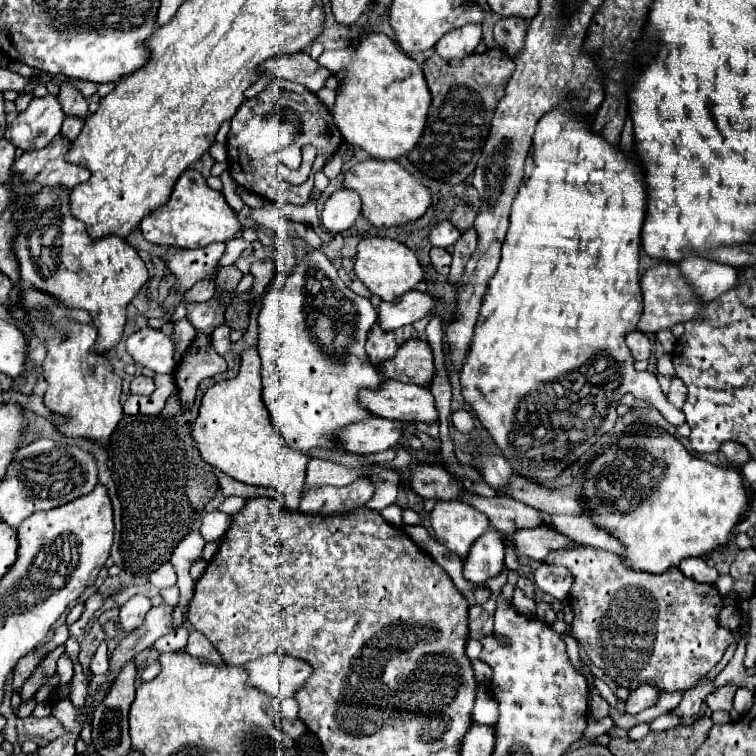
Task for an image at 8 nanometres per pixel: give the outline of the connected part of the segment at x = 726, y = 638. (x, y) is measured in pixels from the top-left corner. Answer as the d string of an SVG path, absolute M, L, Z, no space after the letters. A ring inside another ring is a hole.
M587 545L551 551L545 563L563 565L569 569L573 585L567 601L575 613L571 635L583 643L589 661L605 671L619 687L633 691L635 687L651 683L667 693L687 691L721 661L725 649L735 641L733 633L717 623L717 615L723 609L717 589L685 577L677 567L661 575L631 571L615 553Z

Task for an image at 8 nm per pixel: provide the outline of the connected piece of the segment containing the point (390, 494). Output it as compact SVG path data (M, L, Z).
M373 467L371 475L367 479L375 485L375 495L371 497L369 503L365 503L365 507L373 509L373 511L381 511L387 505L395 503L399 491L399 475L397 475L397 471Z

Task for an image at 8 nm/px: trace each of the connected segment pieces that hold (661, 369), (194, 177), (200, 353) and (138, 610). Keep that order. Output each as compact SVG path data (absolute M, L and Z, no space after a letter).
M667 353L657 359L657 373L659 375L665 375L665 377L675 377L675 369L673 369L671 357Z
M187 169L175 183L175 189L167 205L163 205L161 209L157 209L141 221L141 231L143 237L153 245L197 249L207 247L211 243L225 243L233 239L235 233L241 231L241 223L235 211L223 199L223 195L219 191L213 191L199 171Z
M197 333L193 345L185 353L183 361L177 367L177 373L173 375L175 377L175 385L179 389L183 411L193 405L197 385L203 379L213 377L213 375L223 373L223 371L227 371L225 359L215 353L215 349L211 347L211 341L209 341L207 335Z
M133 595L121 609L119 609L119 629L123 633L131 633L143 625L147 611L151 609L151 601L145 595Z

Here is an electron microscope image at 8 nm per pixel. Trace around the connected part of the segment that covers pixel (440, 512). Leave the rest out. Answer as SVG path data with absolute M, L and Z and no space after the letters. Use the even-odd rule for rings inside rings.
M437 501L431 511L431 527L441 545L465 557L471 543L489 527L489 519L467 503Z

